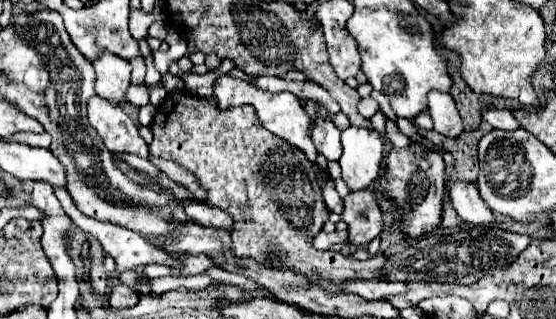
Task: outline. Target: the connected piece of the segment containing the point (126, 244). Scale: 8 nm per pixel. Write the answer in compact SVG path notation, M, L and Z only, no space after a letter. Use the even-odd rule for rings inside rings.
M54 187L54 194L60 201L65 213L72 218L72 222L74 222L80 230L84 230L84 232L92 234L94 238L98 238L98 240L100 240L100 244L104 246L104 250L106 250L106 252L114 258L114 262L116 262L116 269L113 277L111 278L113 285L119 283L119 277L124 270L132 270L132 268L136 268L136 266L140 266L140 264L142 264L142 266L144 266L144 264L154 263L166 266L179 266L182 264L178 259L164 252L164 250L158 250L158 248L154 248L152 244L148 244L148 242L146 242L142 236L138 236L136 232L124 230L124 228L120 228L120 226L116 226L116 224L100 222L100 220L94 220L94 218L90 218L90 216L82 214L82 212L76 208L76 205L74 204L72 198L70 198L70 195L65 187Z

